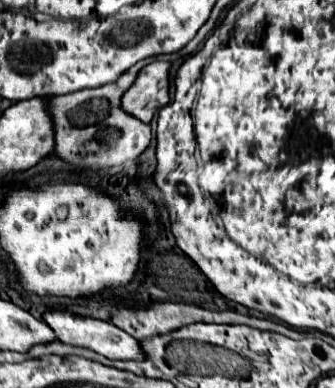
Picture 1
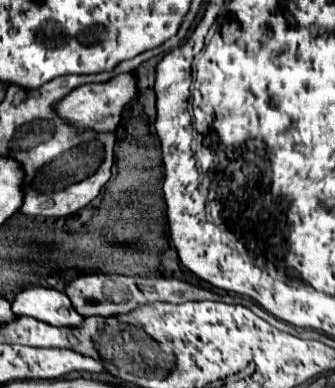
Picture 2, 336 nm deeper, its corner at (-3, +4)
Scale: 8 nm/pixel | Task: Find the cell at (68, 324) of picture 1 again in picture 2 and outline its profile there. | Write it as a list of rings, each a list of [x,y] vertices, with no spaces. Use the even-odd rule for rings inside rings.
[[[30,288],[20,292],[14,302],[12,310],[18,316],[32,316],[36,320],[42,320],[50,326],[66,326],[66,328],[78,328],[84,322],[84,316],[80,316],[70,298],[64,292],[58,292],[54,288]]]

